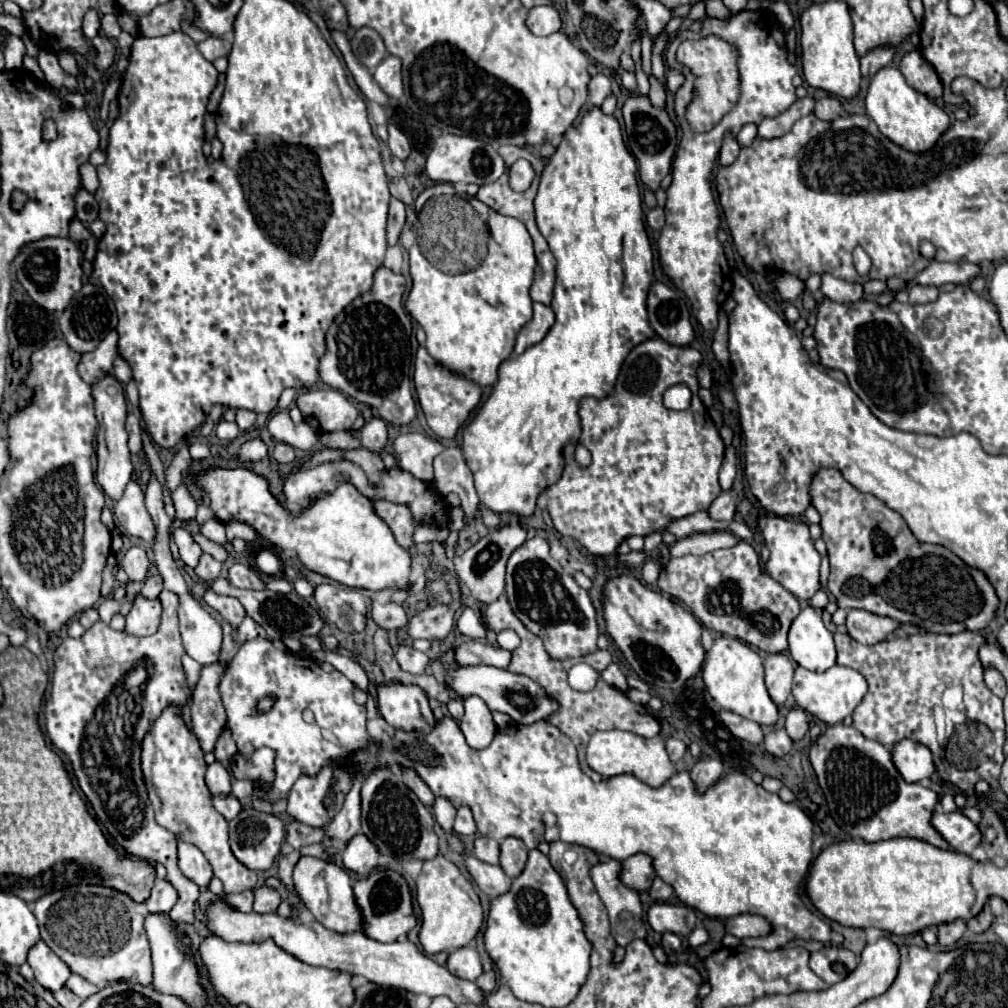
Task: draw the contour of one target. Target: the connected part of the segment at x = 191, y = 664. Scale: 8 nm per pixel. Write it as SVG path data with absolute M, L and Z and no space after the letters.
M184 655L182 657L182 663L184 663L184 673L186 673L186 681L188 681L188 687L194 691L196 689L196 683L198 683L198 677L200 677L200 669L202 665L196 663L192 657Z

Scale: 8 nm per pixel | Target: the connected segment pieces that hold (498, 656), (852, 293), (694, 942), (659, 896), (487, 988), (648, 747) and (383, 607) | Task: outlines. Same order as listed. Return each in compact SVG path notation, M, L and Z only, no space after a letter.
M466 641L454 649L454 657L460 667L492 665L498 669L508 669L512 653L500 647L492 647L486 641Z
M822 275L822 293L836 303L856 303L864 297L862 285L848 283L832 275Z
M696 927L687 939L690 946L698 947L708 941L709 934L703 927Z
M656 877L654 883L652 883L652 887L648 889L648 893L650 893L650 897L654 901L668 901L668 897L672 895L672 887L666 885L660 877Z
M494 971L482 973L482 975L476 979L476 985L478 985L484 993L490 993L490 991L496 987L496 975L494 975Z
M616 729L614 731L598 731L596 735L592 735L588 749L586 749L586 761L588 761L590 769L600 773L602 777L630 773L650 787L664 785L676 773L672 761L668 759L666 749L664 749L664 739L660 735L646 739L646 737L634 737L628 731L616 731Z
M370 601L370 607L372 607L372 619L378 627L382 629L400 629L406 625L406 613L400 605L392 603L392 601L386 601L386 603L380 603L380 601Z

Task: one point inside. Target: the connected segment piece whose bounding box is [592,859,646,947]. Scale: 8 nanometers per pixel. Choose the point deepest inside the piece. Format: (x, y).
(624, 908)

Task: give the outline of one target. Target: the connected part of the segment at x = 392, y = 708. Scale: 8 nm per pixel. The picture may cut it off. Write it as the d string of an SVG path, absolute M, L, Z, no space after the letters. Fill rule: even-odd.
M390 681L378 685L378 711L392 727L404 731L430 731L434 727L434 715L428 705L426 693L416 685L404 685Z

